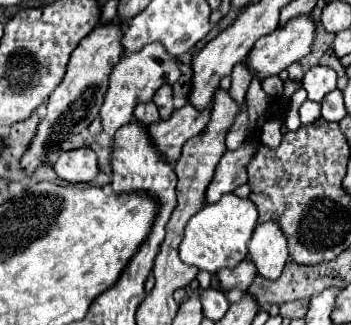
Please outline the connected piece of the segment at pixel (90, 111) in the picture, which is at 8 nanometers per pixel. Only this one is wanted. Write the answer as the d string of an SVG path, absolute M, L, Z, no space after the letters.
M118 21L108 27L100 25L90 35L86 35L80 41L80 45L72 51L72 57L68 61L68 71L62 83L56 87L56 91L48 97L46 115L38 123L36 135L20 159L20 167L28 177L34 175L38 165L50 163L50 159L54 159L54 155L60 153L62 141L82 133L98 117L98 111L104 103L104 95L108 91L108 77L112 73L112 67L120 61L118 57L122 55L122 45L120 45L122 35L124 29L118 25Z

